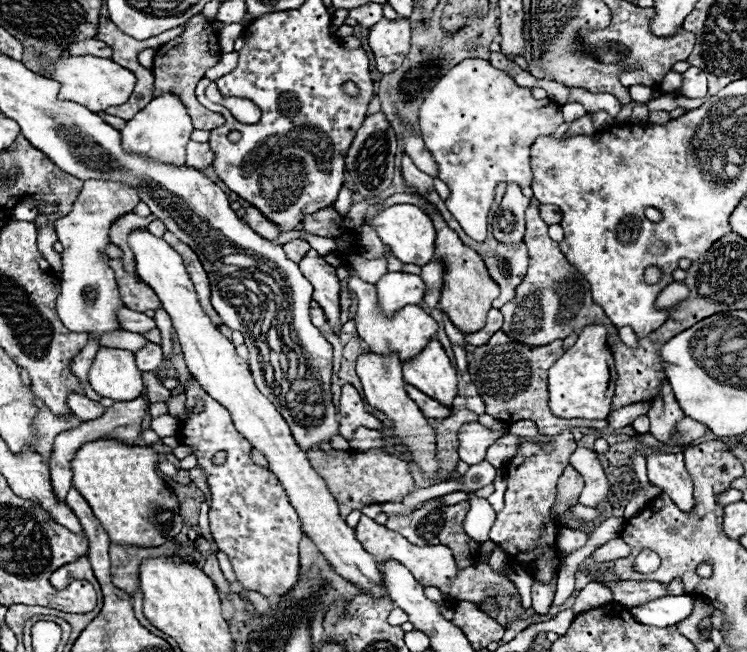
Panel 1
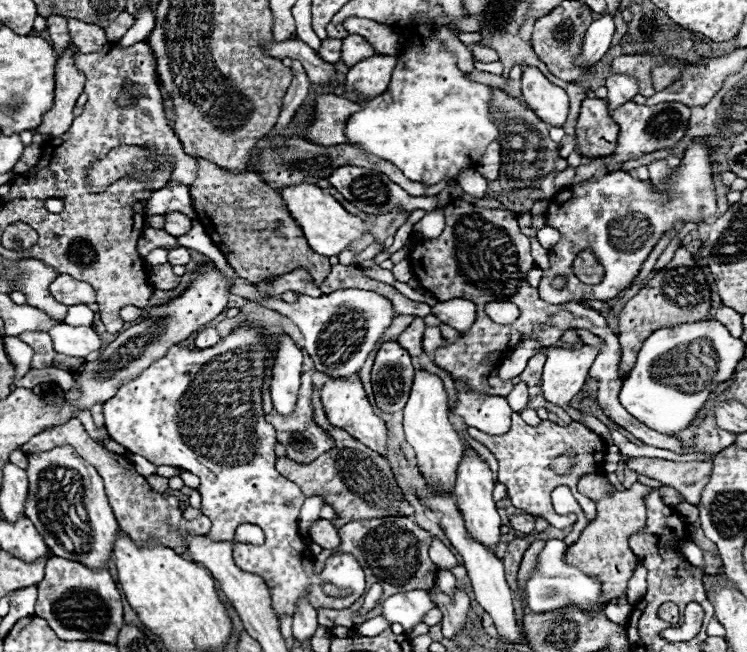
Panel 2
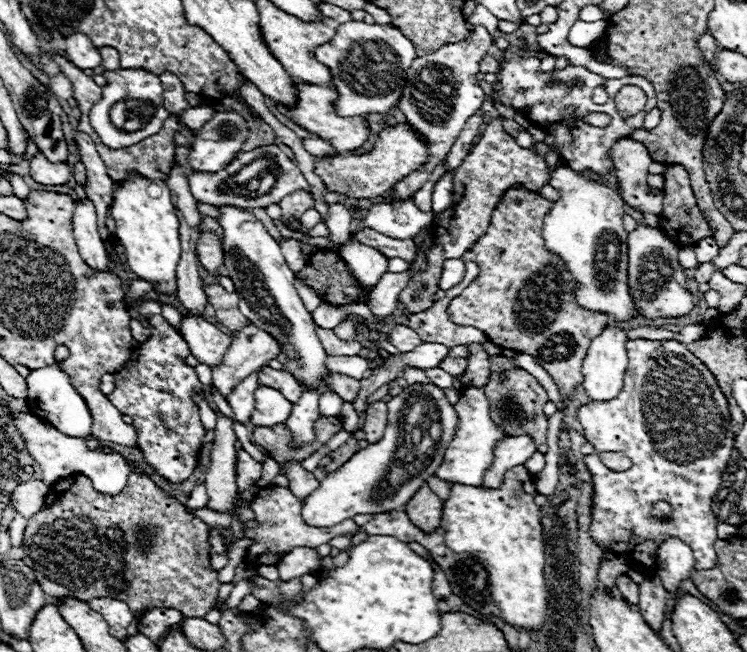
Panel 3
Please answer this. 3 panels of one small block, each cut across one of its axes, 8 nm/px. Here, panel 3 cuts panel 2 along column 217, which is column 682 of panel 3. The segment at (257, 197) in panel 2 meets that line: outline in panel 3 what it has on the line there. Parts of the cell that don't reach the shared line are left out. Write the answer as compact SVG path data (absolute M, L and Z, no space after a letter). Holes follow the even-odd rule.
M670 164L670 166L666 166L664 182L666 182L666 186L664 186L664 202L662 202L662 214L660 214L662 232L678 246L694 246L698 240L712 236L712 230L706 224L706 220L696 204L696 198L692 194L688 170L680 164Z

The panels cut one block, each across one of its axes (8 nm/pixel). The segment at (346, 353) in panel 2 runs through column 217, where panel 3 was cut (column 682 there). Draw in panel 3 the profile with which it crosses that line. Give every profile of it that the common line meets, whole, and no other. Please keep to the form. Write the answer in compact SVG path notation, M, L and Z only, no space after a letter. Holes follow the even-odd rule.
M684 246L684 248L678 248L678 260L684 268L696 268L696 252L694 252L694 246Z

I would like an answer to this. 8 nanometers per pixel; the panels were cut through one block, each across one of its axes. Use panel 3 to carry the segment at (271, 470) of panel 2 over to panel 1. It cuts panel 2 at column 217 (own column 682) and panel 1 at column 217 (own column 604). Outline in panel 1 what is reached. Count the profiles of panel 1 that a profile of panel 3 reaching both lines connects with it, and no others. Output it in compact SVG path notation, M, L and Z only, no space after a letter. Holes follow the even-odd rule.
M196 378L184 384L184 394L188 410L194 406L196 398L204 400L204 412L180 420L178 440L180 444L194 448L198 466L206 474L212 496L208 502L208 516L214 542L218 550L230 558L236 578L244 588L264 594L270 602L278 602L278 598L288 594L298 582L298 542L302 538L300 518L290 506L278 478L268 468L260 468L252 462L252 444L248 444L248 440L234 428L230 412L210 398ZM220 450L224 450L228 458L224 464L216 466L212 464L212 456Z

